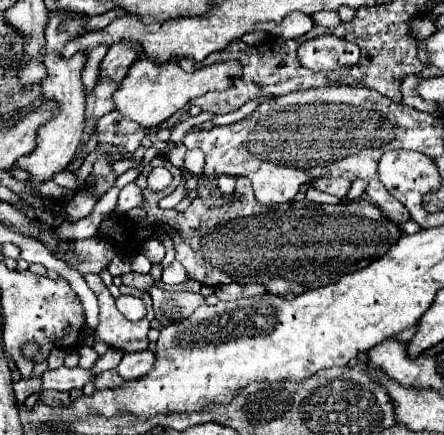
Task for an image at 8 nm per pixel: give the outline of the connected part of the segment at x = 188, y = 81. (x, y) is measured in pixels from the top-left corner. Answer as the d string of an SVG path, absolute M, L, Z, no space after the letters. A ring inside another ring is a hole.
M139 59L131 65L127 77L121 81L117 93L113 95L115 109L125 115L127 119L137 121L145 129L153 129L165 119L169 119L173 113L181 111L185 103L189 103L195 97L201 97L207 91L225 91L231 87L231 83L241 77L241 63L239 61L227 61L227 63L213 63L207 67L201 67L193 73L187 73L181 69L177 59L165 61L159 65L159 61Z

